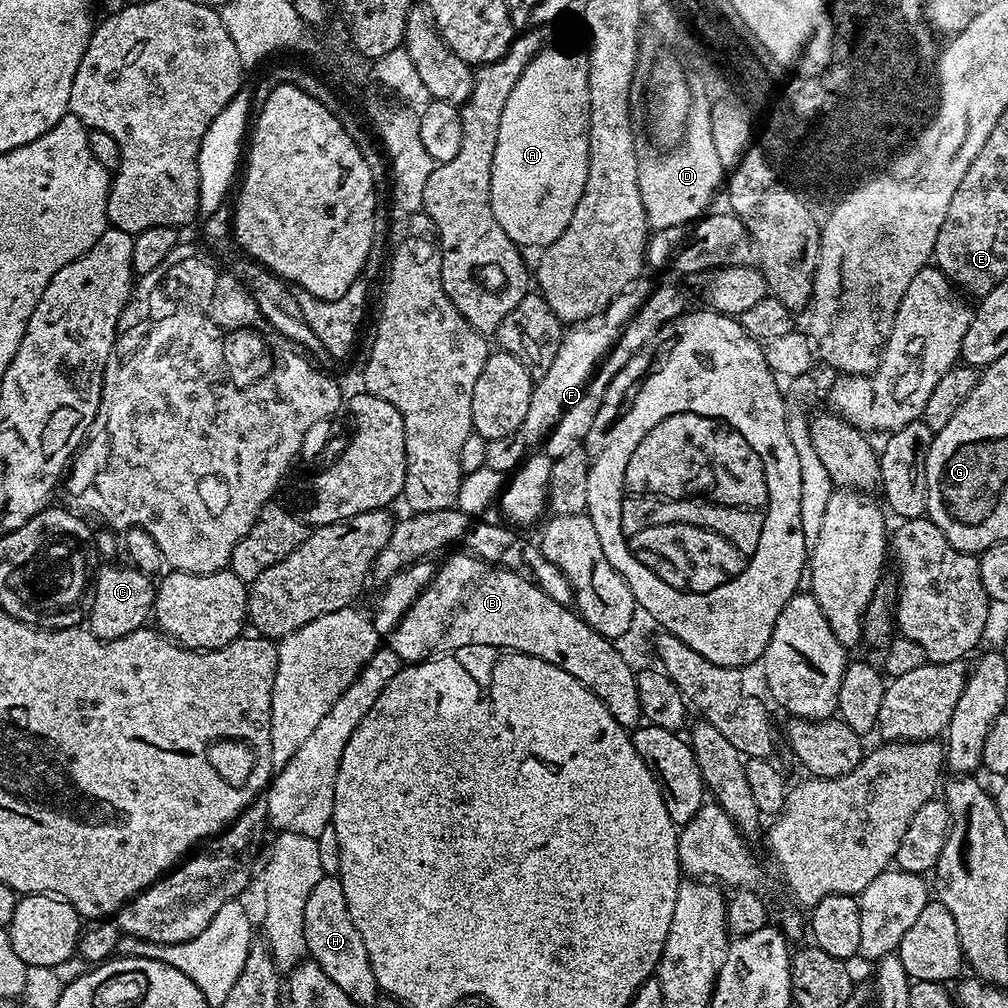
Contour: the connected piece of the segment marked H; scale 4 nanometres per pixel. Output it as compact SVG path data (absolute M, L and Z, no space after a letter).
M339 875L323 876L318 886L310 890L310 898L306 898L306 946L308 956L322 966L322 970L326 970L326 978L330 978L330 982L334 982L342 994L350 994L350 998L362 1006L375 1002L378 989L374 970L366 954L366 942L362 942L358 926L354 926L350 918Z

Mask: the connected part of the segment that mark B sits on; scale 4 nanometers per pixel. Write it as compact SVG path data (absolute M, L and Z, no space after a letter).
M475 554L467 555L445 555L445 560L437 568L432 562L410 564L383 585L384 593L376 604L374 623L380 639L400 661L419 662L441 654L459 653L459 648L476 647L504 648L500 650L530 654L578 678L578 682L582 682L582 686L589 688L604 703L606 710L614 714L614 718L623 728L635 730L641 727L642 713L638 700L636 673L626 666L625 659L613 641L598 634L598 630L591 628L580 617L580 613L569 605L554 602L554 598L547 596L536 585L535 579L528 577L527 580L527 575L488 564Z

